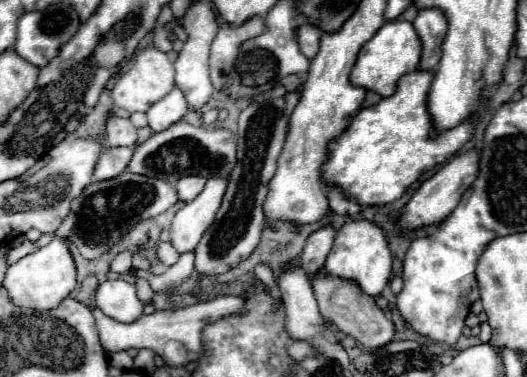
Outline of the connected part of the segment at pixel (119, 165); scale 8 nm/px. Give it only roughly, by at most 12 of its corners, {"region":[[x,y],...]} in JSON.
{"region":[[131,147],[101,153],[95,179],[117,177],[127,169]]}

